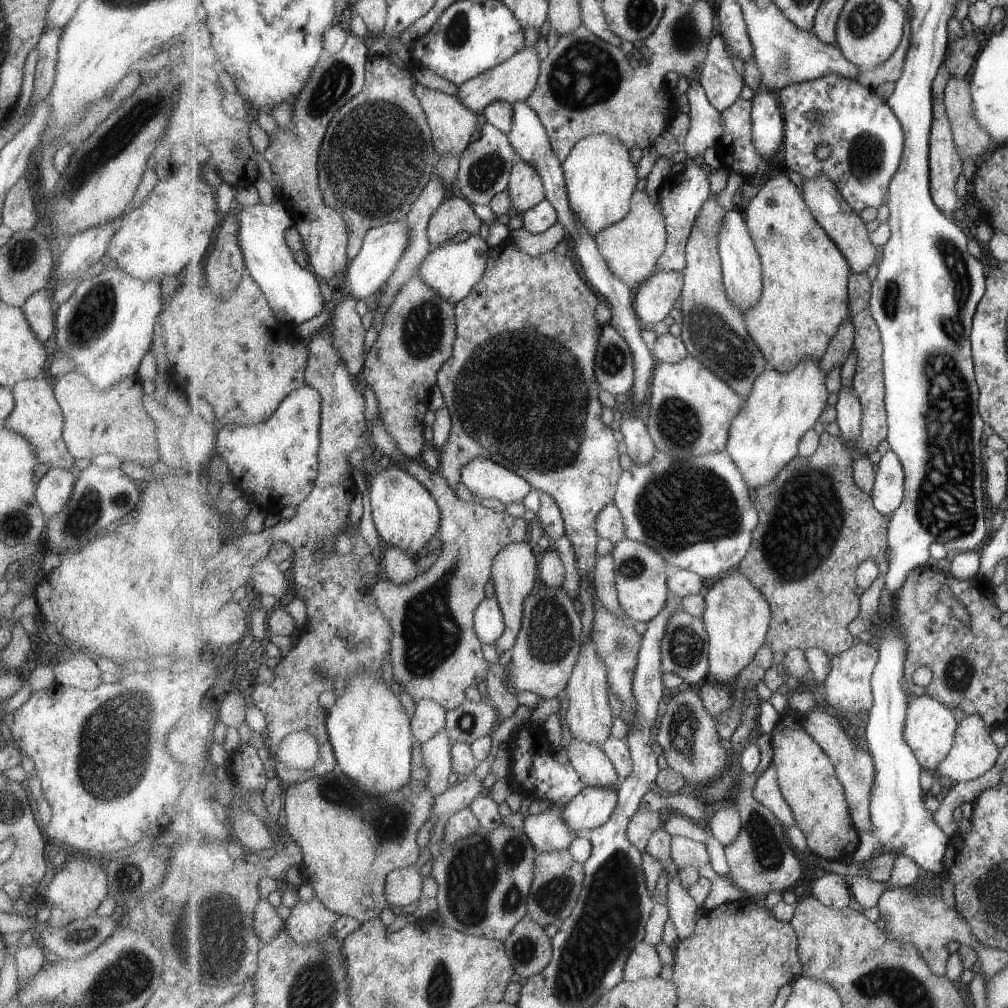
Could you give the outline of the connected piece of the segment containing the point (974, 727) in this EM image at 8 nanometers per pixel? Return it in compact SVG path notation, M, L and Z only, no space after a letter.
M981 714L967 715L958 726L952 750L949 752L948 758L945 758L945 761L941 762L937 768L937 774L949 777L959 783L975 780L979 776L983 776L985 772L989 772L997 760L997 754L999 754L997 746L993 744L993 738L991 738L993 730L994 728L988 726Z

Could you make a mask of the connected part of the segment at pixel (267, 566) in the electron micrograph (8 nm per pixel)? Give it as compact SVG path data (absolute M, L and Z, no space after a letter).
M268 555L252 566L252 578L255 580L255 591L262 596L273 595L278 599L289 592L289 584L293 583Z

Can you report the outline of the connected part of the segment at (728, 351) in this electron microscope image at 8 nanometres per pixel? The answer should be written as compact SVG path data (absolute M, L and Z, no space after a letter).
M715 195L711 196L703 204L701 212L699 212L695 228L693 228L687 246L688 266L683 271L685 284L682 293L681 310L677 317L681 319L681 338L685 346L688 347L689 356L697 358L699 362L703 362L704 366L707 366L715 375L727 382L743 398L740 409L743 410L745 404L747 404L747 398L751 396L753 388L755 388L757 380L761 374L766 372L765 365L768 364L768 359L748 332L745 314L737 308L737 304L729 296L728 288L725 287L724 267L721 264L719 247L719 230L723 220L725 220L725 214L727 214L727 210L717 202Z

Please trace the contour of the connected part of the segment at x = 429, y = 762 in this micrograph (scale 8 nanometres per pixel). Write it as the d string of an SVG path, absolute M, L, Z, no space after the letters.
M445 728L422 745L424 761L430 772L426 788L429 788L434 795L444 793L451 786L449 776L452 773L454 744L448 729Z

